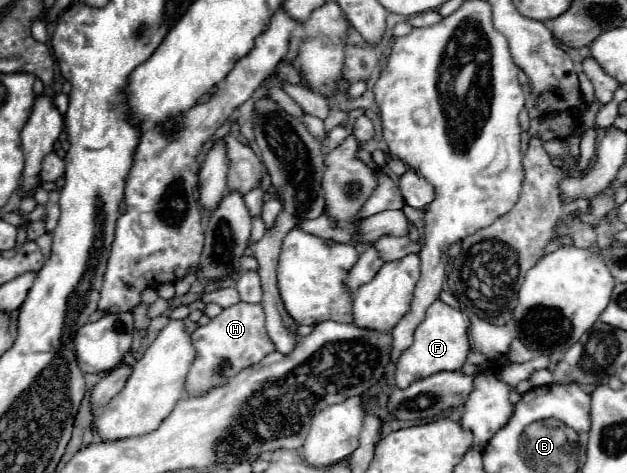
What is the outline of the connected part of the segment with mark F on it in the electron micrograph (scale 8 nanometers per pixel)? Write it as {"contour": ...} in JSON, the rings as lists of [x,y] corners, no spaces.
{"contour":[[[436,300],[428,310],[426,310],[426,318],[424,322],[416,328],[414,332],[414,342],[408,350],[404,350],[396,362],[396,372],[394,372],[394,382],[398,384],[398,388],[410,386],[412,382],[424,378],[424,376],[432,376],[438,370],[460,370],[462,364],[466,362],[470,344],[466,338],[466,330],[468,330],[468,316],[440,300]]]}

